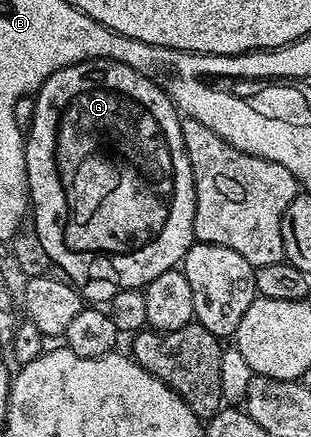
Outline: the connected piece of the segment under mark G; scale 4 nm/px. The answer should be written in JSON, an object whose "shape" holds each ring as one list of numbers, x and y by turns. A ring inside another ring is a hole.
{"shape":[[93,59,51,73,49,79,45,79,43,86,34,94,33,119,31,126,25,131,23,142,29,209,33,214,37,239,41,239,41,247,45,247,45,255,49,255,52,266,56,270,60,269,58,272,78,289,84,302,87,303,109,303,113,299,113,295,117,295,121,291,143,289,153,279,157,279,157,275,176,268,193,244,195,176,191,173,187,148,183,142,181,114,166,88,162,84,155,84,159,83,148,77,146,73,129,67,125,63,109,59]]}

